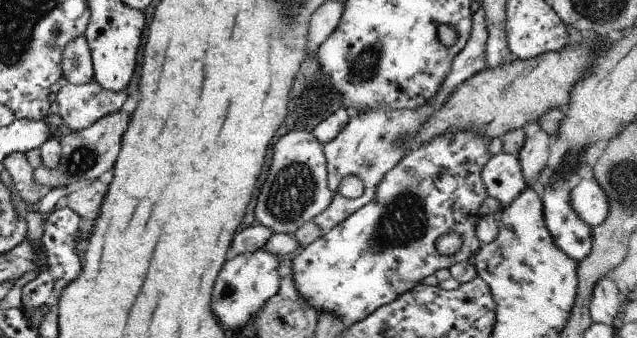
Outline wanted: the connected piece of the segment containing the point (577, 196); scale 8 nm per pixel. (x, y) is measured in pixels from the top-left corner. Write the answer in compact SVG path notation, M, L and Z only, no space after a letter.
M593 177L581 179L579 184L571 189L569 204L575 214L592 228L605 222L605 218L609 216L609 198Z

